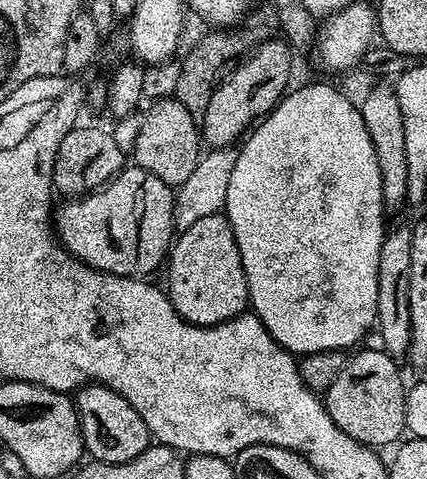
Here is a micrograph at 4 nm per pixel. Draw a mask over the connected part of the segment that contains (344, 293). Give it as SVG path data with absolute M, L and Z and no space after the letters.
M307 84L304 88L288 91L283 99L267 113L266 116L255 126L250 129L249 135L242 141L238 149L233 174L229 177L229 194L227 195L227 207L225 215L228 222L231 223L233 234L237 238L237 250L241 254L241 266L245 270L247 279L247 295L249 297L250 307L254 315L259 317L260 322L269 330L269 334L280 346L286 348L292 354L306 354L309 352L337 352L340 350L354 349L355 343L362 341L367 333L376 327L375 319L377 318L377 262L381 258L381 246L383 245L383 233L385 223L383 224L383 215L385 209L383 206L383 195L381 194L381 170L377 170L377 154L373 154L373 142L369 142L369 130L365 130L365 122L361 118L356 101L351 101L349 97L342 96L337 89L331 84Z

